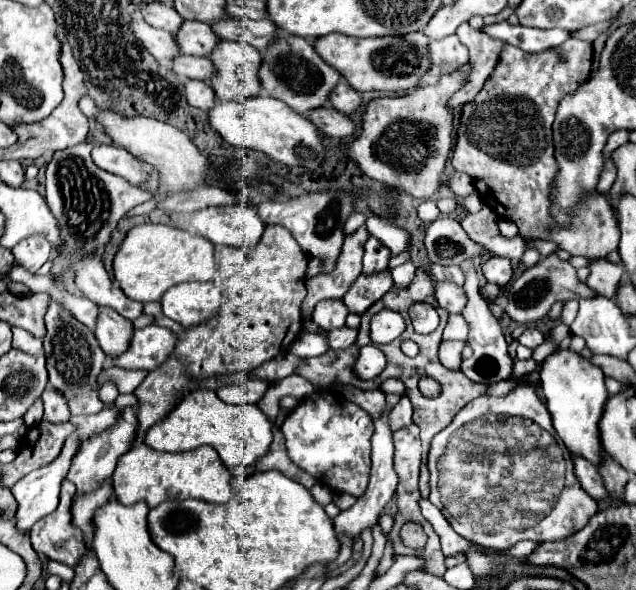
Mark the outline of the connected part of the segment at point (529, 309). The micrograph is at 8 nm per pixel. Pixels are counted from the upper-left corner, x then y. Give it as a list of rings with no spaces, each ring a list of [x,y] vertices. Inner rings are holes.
[[[548,255],[546,259],[540,259],[534,267],[526,269],[512,283],[510,293],[508,293],[506,313],[518,323],[532,323],[532,321],[542,319],[556,301],[570,301],[570,299],[582,299],[582,297],[594,297],[594,295],[598,293],[592,291],[586,283],[578,281],[576,271],[568,261],[562,261],[556,255]]]

